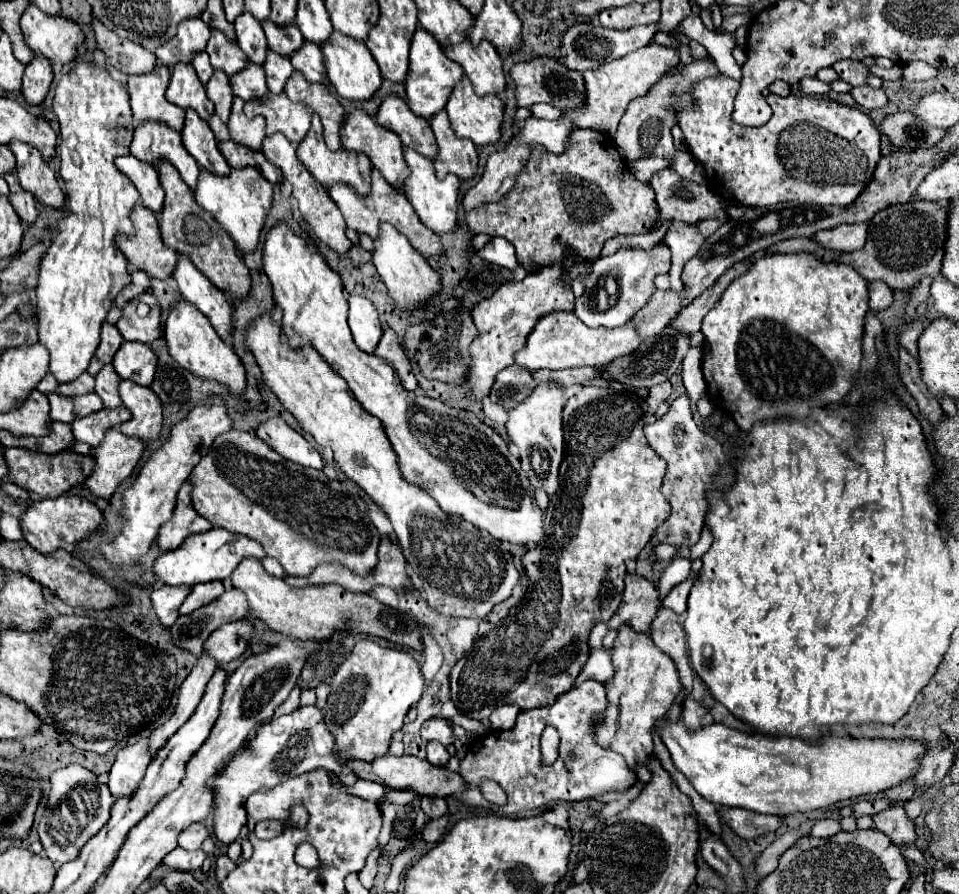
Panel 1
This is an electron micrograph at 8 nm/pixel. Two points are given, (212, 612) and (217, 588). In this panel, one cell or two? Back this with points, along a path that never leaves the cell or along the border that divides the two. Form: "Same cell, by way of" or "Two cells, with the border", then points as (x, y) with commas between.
Two cells, with the border (180, 615), (190, 615), (199, 607), (212, 603), (226, 591)

